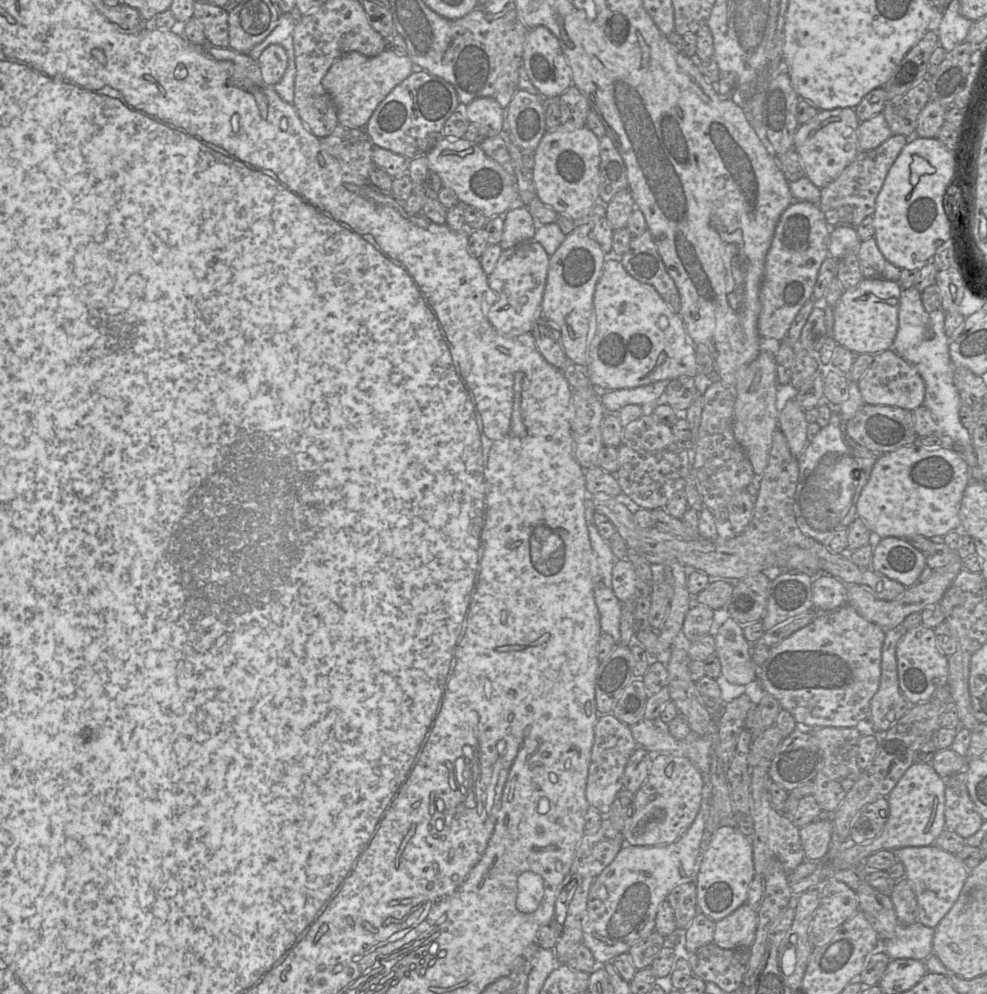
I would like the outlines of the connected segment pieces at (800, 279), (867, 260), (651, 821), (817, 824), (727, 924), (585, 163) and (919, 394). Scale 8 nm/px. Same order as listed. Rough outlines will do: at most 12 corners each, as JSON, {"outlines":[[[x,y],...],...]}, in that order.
{"outlines":[[[818,204],[779,217],[760,287],[761,340],[784,340],[829,256]],[[874,237],[857,255],[864,278],[899,280],[902,269],[886,260]],[[655,754],[622,830],[626,844],[675,842],[694,822],[702,775]],[[831,817],[800,828],[807,861],[826,856],[833,831]],[[747,903],[715,924],[722,949],[750,947],[758,912]],[[547,130],[537,197],[580,224],[600,202],[599,138]],[[893,349],[858,381],[867,405],[913,412],[925,383]]]}

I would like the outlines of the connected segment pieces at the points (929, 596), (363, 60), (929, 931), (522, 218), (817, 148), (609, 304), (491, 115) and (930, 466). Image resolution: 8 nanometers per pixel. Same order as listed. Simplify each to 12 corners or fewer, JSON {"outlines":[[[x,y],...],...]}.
{"outlines":[[[962,559],[932,569],[895,600],[826,573],[813,578],[813,609],[852,606],[884,630],[939,603]],[[353,51],[322,84],[338,122],[364,128],[415,69],[408,55]],[[898,923],[881,941],[891,960],[925,961],[933,952],[934,928]],[[527,207],[508,210],[500,247],[534,240],[537,221]],[[854,108],[820,110],[794,149],[822,189],[861,152]],[[606,259],[587,376],[635,388],[699,365],[681,316]],[[491,97],[465,106],[465,117],[485,137],[503,135],[505,109]],[[952,448],[879,456],[856,514],[881,538],[961,529]]]}

